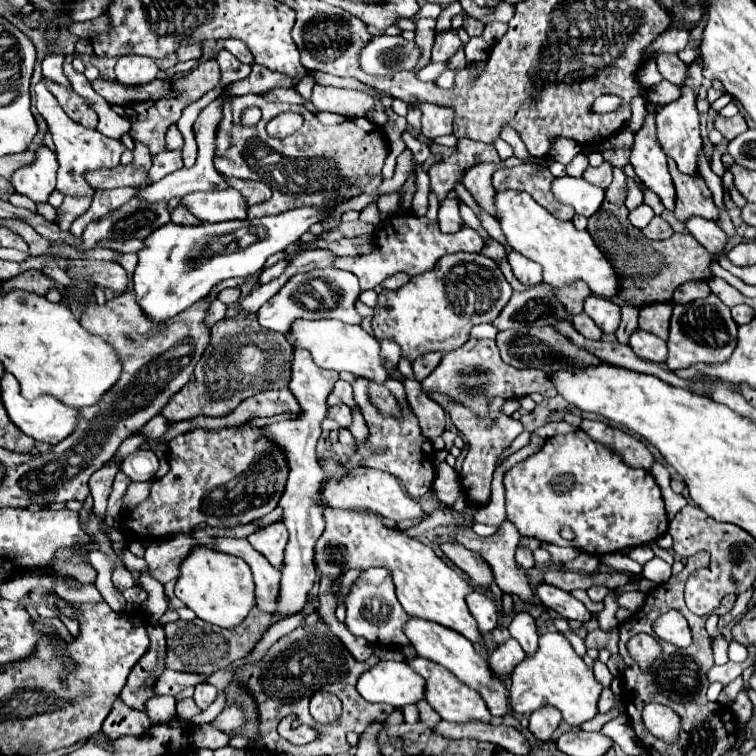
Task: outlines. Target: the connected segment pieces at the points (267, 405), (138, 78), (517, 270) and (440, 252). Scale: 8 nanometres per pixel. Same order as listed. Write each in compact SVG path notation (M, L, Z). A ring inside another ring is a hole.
M285 389L285 391L263 391L261 395L255 395L253 399L245 399L241 403L241 407L237 407L237 411L231 411L225 417L195 417L189 421L181 421L181 423L173 423L169 427L169 431L165 433L163 439L173 439L179 433L187 433L195 427L203 427L203 429L225 429L225 427L237 427L253 417L273 417L273 415L281 415L281 413L293 413L293 415L301 415L301 405L297 403L295 395Z
M125 55L115 65L115 77L121 85L145 85L157 79L157 65L149 57Z
M511 251L507 261L509 261L515 277L521 283L539 283L541 281L541 265L537 265L531 259L527 259L525 255L521 255L517 251Z
M395 215L385 219L375 235L375 249L367 255L359 257L337 257L333 267L351 271L353 275L359 277L361 289L373 289L387 277L407 271L415 276L433 269L437 259L441 259L447 253L457 253L457 251L467 251L467 253L479 253L481 251L481 235L473 231L471 227L463 227L455 235L445 235L439 231L437 221L427 221L425 217L415 217L415 215Z

